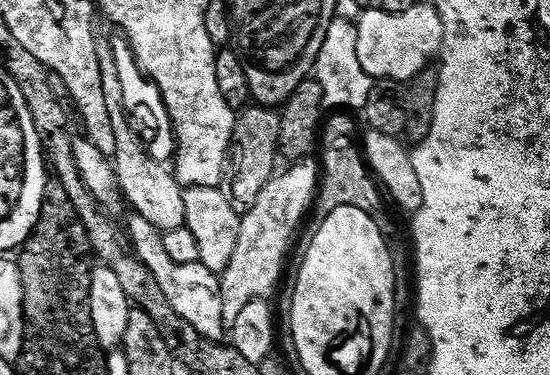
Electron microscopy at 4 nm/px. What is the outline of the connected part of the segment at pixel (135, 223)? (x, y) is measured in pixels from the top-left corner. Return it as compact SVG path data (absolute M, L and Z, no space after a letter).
M132 214L130 218L127 227L125 226L129 242L136 257L146 265L149 273L153 273L157 285L161 285L161 293L169 297L169 305L173 305L176 313L185 317L185 321L189 321L189 325L193 325L193 329L197 329L201 337L222 340L225 335L225 324L220 276L200 262L193 265L177 265L177 261L170 260L169 253L165 253L161 232L152 223L145 221L145 217Z

